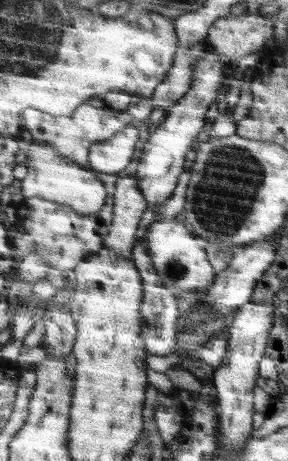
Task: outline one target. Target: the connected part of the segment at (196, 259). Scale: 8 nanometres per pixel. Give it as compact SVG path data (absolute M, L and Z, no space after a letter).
M175 218L153 222L146 229L144 239L146 239L151 263L161 278L162 286L176 298L182 293L190 293L194 289L213 285L216 277L213 275L210 261L207 261L205 251L197 245L195 237L187 231L183 223L175 221Z

